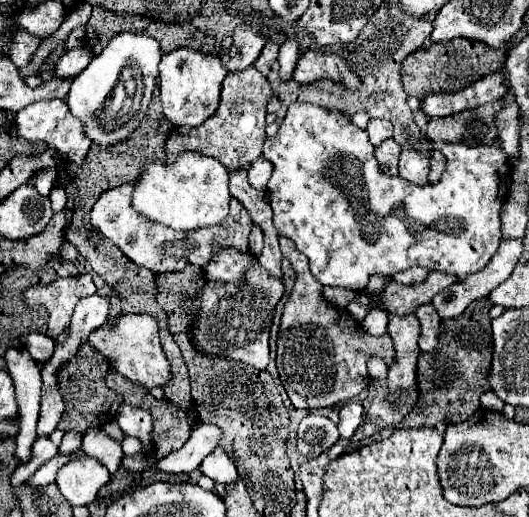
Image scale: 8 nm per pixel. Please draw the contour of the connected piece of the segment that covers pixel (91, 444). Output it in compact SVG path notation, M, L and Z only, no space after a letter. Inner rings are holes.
M89 429L83 435L83 445L81 451L97 461L101 461L111 473L117 471L121 459L123 459L123 451L121 445L117 441L113 441L103 429Z

